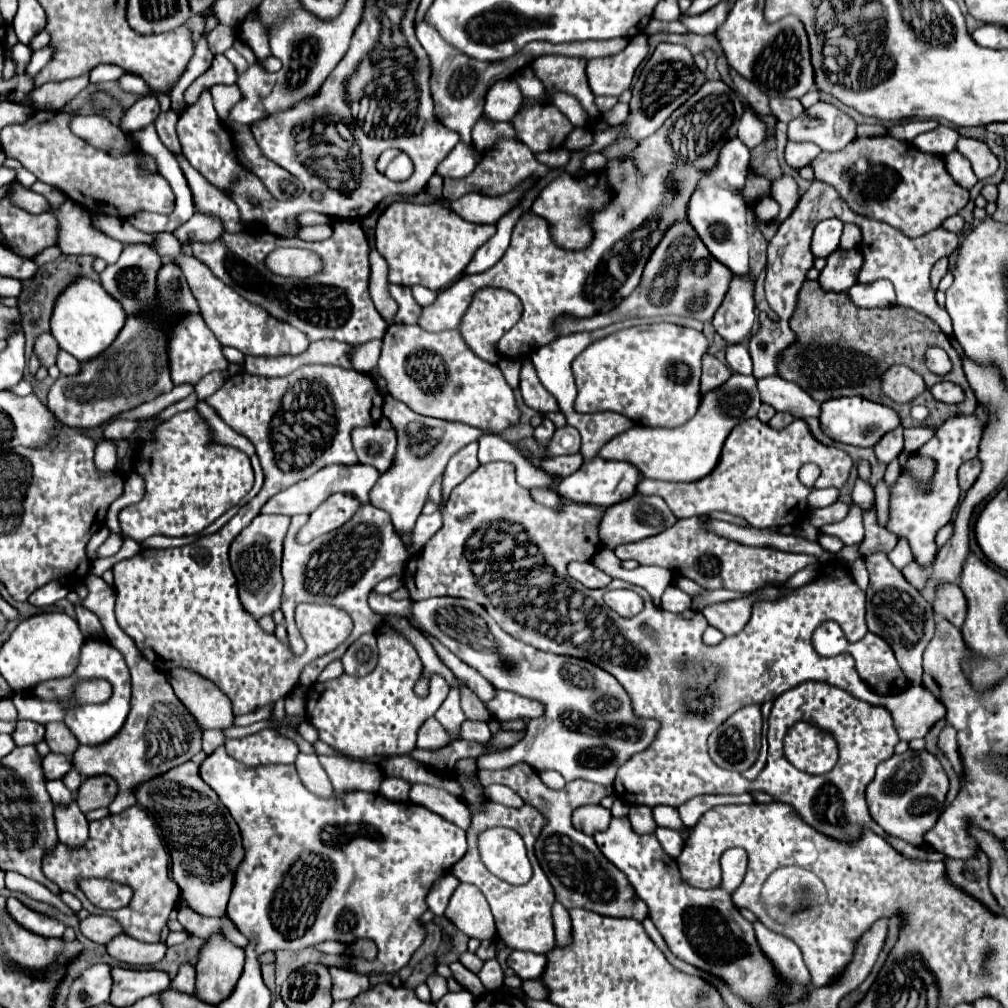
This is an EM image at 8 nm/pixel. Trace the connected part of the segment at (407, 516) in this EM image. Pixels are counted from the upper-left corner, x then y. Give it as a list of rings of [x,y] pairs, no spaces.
[[[390,395],[384,397],[382,411],[390,419],[398,435],[398,445],[392,467],[378,479],[376,487],[372,489],[370,503],[388,511],[396,531],[410,531],[428,499],[430,487],[444,473],[448,459],[468,443],[478,441],[478,437],[484,435],[484,431],[476,431],[474,427],[458,421],[444,421],[444,419],[418,415],[412,409],[408,409],[404,403],[392,399]]]

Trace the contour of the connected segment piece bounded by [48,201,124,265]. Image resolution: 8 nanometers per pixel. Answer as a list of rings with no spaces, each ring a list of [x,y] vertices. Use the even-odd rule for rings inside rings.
[[[68,201],[60,207],[50,207],[48,213],[58,221],[58,247],[62,253],[102,257],[108,265],[120,257],[124,245],[94,229],[88,221],[88,211],[82,205]]]

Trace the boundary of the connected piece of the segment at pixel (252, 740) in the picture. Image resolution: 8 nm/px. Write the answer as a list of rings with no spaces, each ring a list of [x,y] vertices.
[[[258,731],[242,739],[228,739],[226,751],[246,767],[260,767],[270,763],[294,763],[298,747],[278,735],[276,731]]]

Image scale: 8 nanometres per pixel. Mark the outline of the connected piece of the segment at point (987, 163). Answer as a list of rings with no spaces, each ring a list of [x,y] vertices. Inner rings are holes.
[[[962,137],[956,151],[960,151],[962,155],[966,155],[970,159],[972,169],[974,169],[978,179],[986,179],[986,177],[994,175],[998,165],[1000,165],[996,155],[990,151],[990,147],[986,143],[982,143],[982,141],[976,141],[976,139]]]

